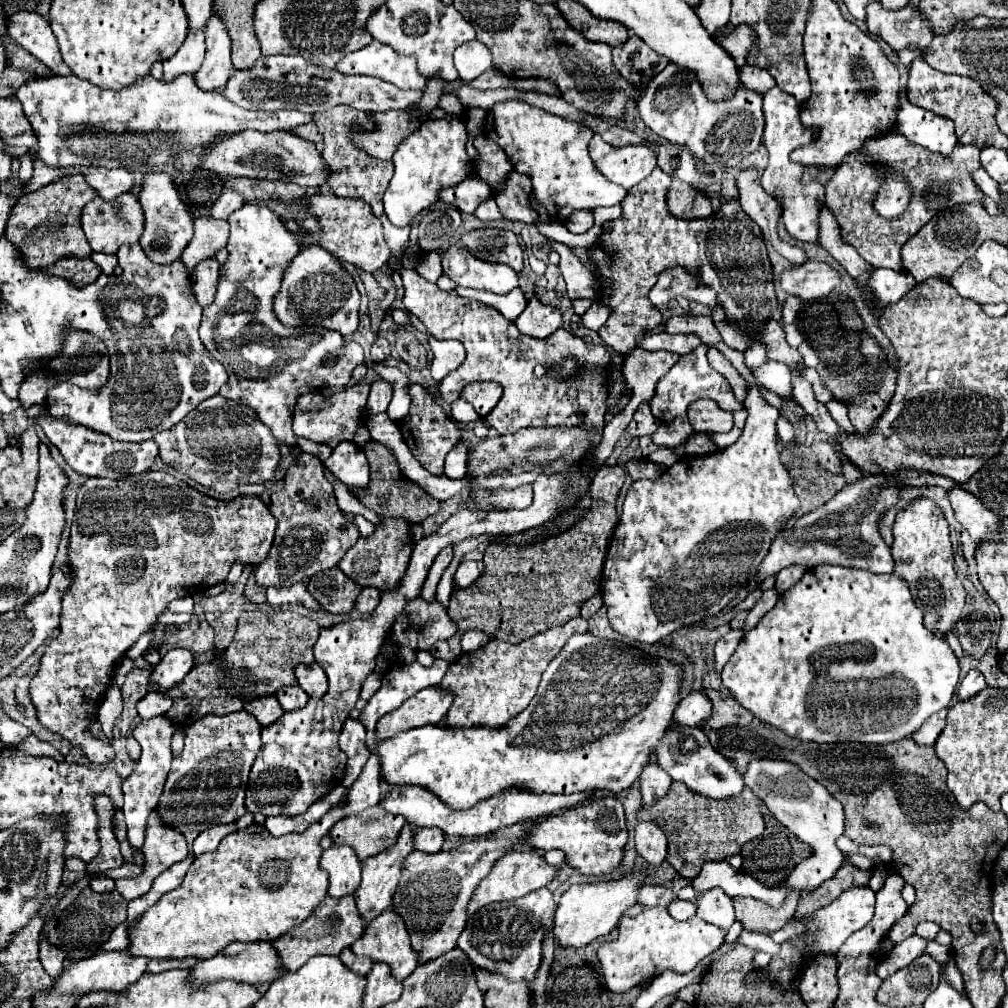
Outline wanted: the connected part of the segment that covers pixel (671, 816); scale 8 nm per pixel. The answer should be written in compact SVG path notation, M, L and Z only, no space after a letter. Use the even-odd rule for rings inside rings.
M673 782L667 796L657 800L649 808L637 812L637 820L653 820L665 832L669 840L667 862L687 880L699 874L699 868L707 860L725 860L731 854L739 854L743 844L761 836L765 830L763 816L759 812L759 798L745 788L739 796L727 800L711 800L693 794L683 782Z

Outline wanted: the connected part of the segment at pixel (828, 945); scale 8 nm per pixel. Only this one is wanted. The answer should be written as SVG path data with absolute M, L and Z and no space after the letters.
M855 886L845 890L835 902L831 902L829 906L823 906L821 910L817 910L815 914L807 914L801 920L791 920L783 928L773 932L771 938L781 944L789 938L798 937L803 934L807 938L807 942L811 942L813 950L817 954L825 954L825 956L833 956L841 944L857 930L861 930L871 918L873 918L873 910L875 910L875 892L869 886Z

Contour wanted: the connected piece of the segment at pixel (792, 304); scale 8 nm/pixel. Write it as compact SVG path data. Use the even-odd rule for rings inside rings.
M787 296L783 306L781 306L781 322L783 324L793 324L797 318L797 312L801 308L801 300L795 296Z

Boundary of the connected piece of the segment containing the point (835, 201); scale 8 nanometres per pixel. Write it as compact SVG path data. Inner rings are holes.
M891 130L889 134L885 134L885 138L871 138L869 142L865 142L865 154L849 154L849 158L845 158L845 162L841 162L841 166L837 166L833 178L827 182L825 186L825 206L833 212L839 228L841 228L841 238L851 244L859 256L869 262L873 268L891 268L895 272L903 272L903 264L901 264L901 248L903 244L917 234L931 218L933 214L951 208L955 204L963 204L963 202L981 202L983 192L975 186L971 172L981 168L979 164L979 148L977 146L963 146L957 144L951 156L941 156L937 152L929 152L917 144L911 144L901 132ZM869 162L885 162L885 166L893 166L893 170L897 170L897 174L901 174L911 190L913 190L913 198L909 200L909 206L905 208L905 214L901 214L901 218L881 218L875 210L873 210L873 194L877 194L877 176L873 174L873 166L869 166Z

